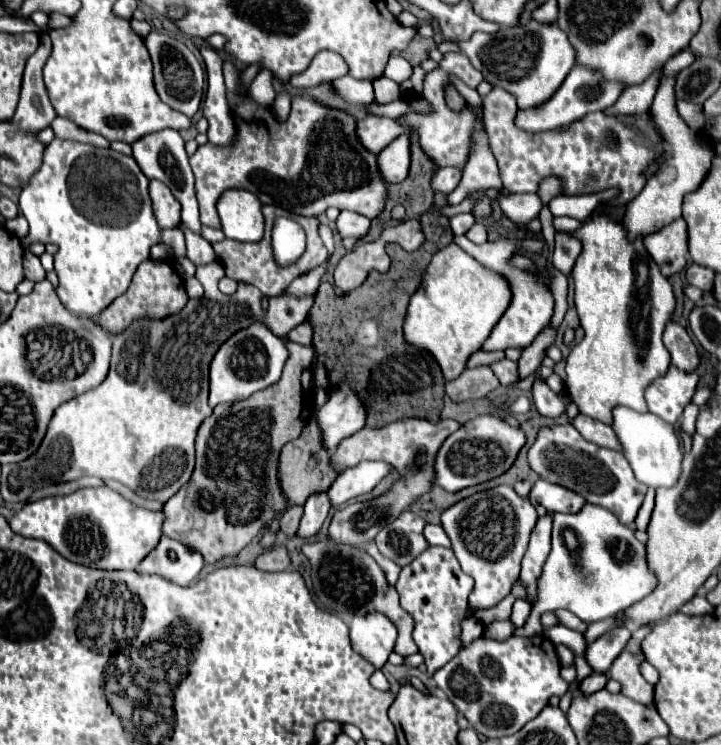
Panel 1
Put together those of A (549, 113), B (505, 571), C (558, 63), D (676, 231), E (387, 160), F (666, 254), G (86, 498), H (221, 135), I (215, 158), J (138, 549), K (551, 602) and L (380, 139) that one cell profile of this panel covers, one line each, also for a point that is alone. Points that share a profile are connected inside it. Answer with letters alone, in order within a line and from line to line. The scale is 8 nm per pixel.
A
B
C
D F
E
G J
H
I
K
L

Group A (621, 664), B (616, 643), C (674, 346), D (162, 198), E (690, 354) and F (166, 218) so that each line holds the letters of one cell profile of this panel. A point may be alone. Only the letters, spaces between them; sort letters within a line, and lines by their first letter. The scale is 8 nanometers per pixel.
A
B
C E
D F

